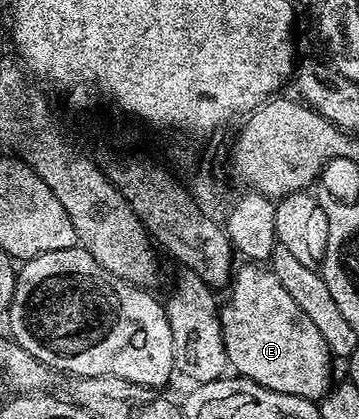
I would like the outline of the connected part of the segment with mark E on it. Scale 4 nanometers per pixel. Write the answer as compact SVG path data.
M262 263L239 264L228 286L228 292L230 294L227 295L226 301L224 297L220 316L229 368L237 376L246 377L249 381L255 381L284 395L296 395L313 402L325 397L332 388L330 348L324 343L320 331L316 331L312 319L308 319L308 315L304 315L304 311L296 307L296 299L292 299L292 295L284 291L284 283L276 279L273 269Z

